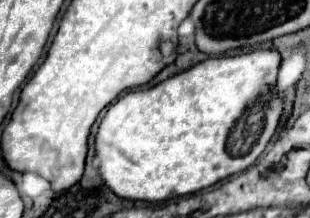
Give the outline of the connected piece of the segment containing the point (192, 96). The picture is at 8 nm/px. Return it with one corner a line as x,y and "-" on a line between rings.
256,50
252,54
240,54
234,58
222,56
222,58
208,58
200,64
196,64
190,70
180,72
178,76
172,76
160,84
156,84
150,90
132,90
128,94
124,94
118,102
114,102
104,120
98,126
98,134
96,134
96,156
100,160
100,178
104,180
104,184
118,196
118,198
126,198
126,200
142,200
142,202
162,202
166,198
178,198
178,196
186,196
186,194
194,194
198,190
204,190
236,172
246,170
250,164
256,162
256,158
264,152
266,144
270,142
278,120
280,120
280,112
282,112
282,102
274,92
274,84
276,84
276,74
278,74
278,66
280,66
280,54
276,50

